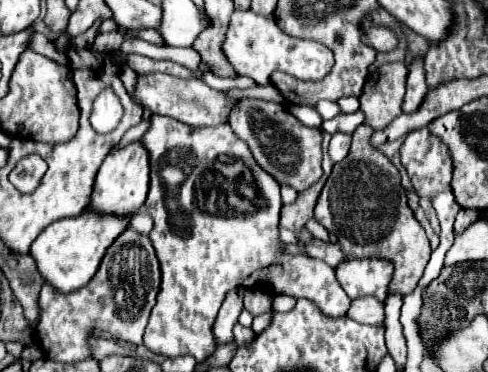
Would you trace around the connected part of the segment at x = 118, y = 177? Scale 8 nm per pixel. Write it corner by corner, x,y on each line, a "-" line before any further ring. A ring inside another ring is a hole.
131,142
123,148
113,150
101,164
89,208
95,212
101,210
119,216
133,214
143,206
147,198
147,188
149,188
149,152
141,142

